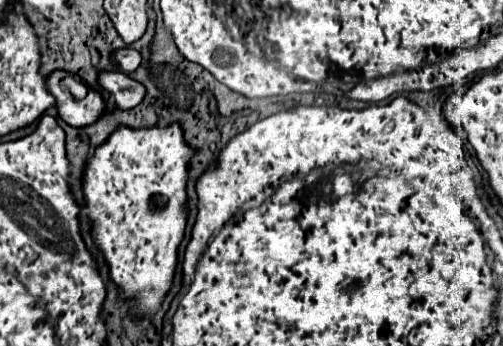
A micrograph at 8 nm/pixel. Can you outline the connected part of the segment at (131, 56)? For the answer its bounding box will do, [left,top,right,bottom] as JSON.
[112,47,142,73]

